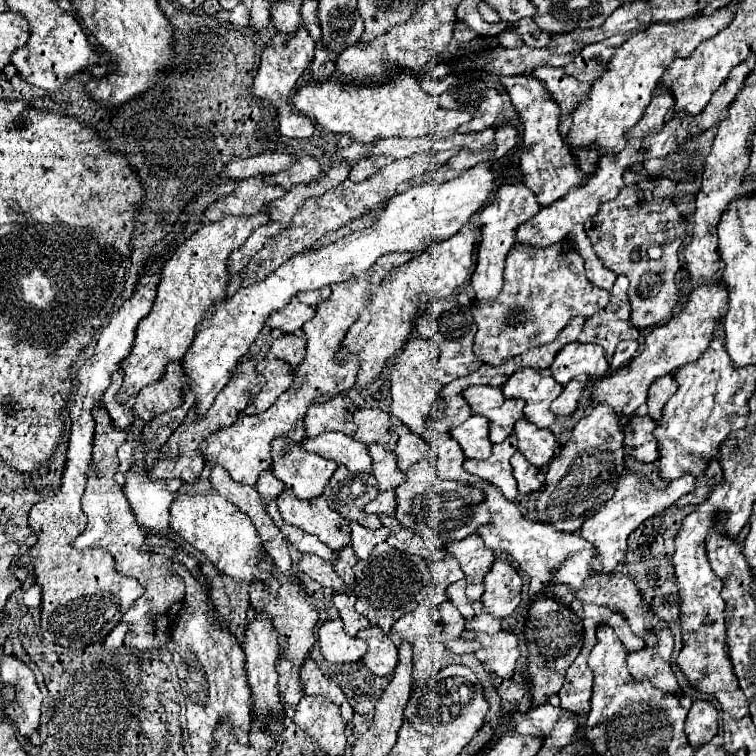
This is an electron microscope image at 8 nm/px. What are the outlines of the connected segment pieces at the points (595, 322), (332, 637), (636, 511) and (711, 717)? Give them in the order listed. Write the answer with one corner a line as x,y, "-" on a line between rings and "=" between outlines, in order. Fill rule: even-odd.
617,276
615,286
611,288
609,304
587,318
583,332
579,334
581,342
597,342
603,346
607,358
615,354
615,346
627,338
639,338
635,326
631,326
631,306
627,300
629,280
625,276
=
329,620
319,628
319,650
325,660
333,664
351,664
363,658
367,644
361,638
349,636
343,630
343,622
=
635,472
621,474
613,498
595,516
587,518
581,526
581,538
591,542
591,546
595,546
595,550
597,550
595,566
591,566
591,570
595,570
595,574
601,574
601,572
607,574
607,570
615,570
617,564
625,558
629,534
635,528
639,528
647,518
663,512
673,502
677,502
681,496
691,492
695,488
695,476
683,476
683,480
671,480
667,484
669,484
667,488
655,488
653,484
649,484
645,478
641,478
=
695,700
685,720
685,734
691,746
701,746
717,736
717,710
711,702

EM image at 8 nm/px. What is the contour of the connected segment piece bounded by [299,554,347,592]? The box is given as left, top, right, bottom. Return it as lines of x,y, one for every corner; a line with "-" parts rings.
303,554
299,560
299,568
309,578
319,582
323,588
333,588
335,592
347,592
345,582
335,574
333,566
329,562
325,562
323,558
319,558
315,554

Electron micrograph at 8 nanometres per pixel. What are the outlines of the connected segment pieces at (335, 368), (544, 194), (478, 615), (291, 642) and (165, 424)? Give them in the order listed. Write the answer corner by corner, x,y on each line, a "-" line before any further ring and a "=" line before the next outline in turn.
385,254
381,258
377,258
375,266
371,266
367,272
331,286
331,296
321,302
321,306
317,308
313,320
309,320
303,326
303,336
307,338
307,354
303,358
303,362
295,368
295,384
283,392
277,402
261,412
261,414
239,414
235,424
225,426
223,430
217,430
217,434
213,434
211,438
207,438
207,442
203,442
201,446
201,454
205,456
205,468
209,470
213,464
225,468
229,472
229,476
239,482
239,484
249,484
253,486
259,478
259,474
263,470
267,470
271,466
271,440
275,436
289,436
291,442
301,442
305,436
303,430
303,416
307,412
307,406
311,406
311,402
315,402
315,398
329,394
337,396
341,392
347,392
349,388
353,388
355,384
355,376
359,370
359,358
349,358
343,364
335,362
335,352
341,344
341,340
345,338
347,330
355,324
355,320
359,318
361,308
367,302
367,296
371,294
371,290
381,284
383,278
389,276
391,268
407,262
411,258
411,254
=
513,76
503,78
501,84
509,92
515,108
521,114
523,122
523,154
519,158
521,170
525,174
525,184
533,190
537,196
539,206
549,206
551,202
557,202
567,194
567,190
575,186
583,186
585,178
577,168
577,162
569,150
569,146
563,142
557,126
559,126
559,106
549,96
545,84
541,80
531,80
527,76
=
481,601
472,603
474,609
474,618
471,622
466,623
465,629
468,631
482,631
488,635
493,635
501,629
501,621
492,617
483,610
=
275,574
275,578
279,580
279,592
277,594
269,594
261,582
253,582
251,584
251,592
249,592
249,600
251,600
251,608
259,614
263,614
265,618
271,620
271,624
275,626
277,634
279,634
279,646
281,646
281,654
279,654
279,662
277,662
277,674
279,674
279,698
283,702
283,706
297,706
303,690
301,690
301,682
299,682
299,672
301,666
309,654
309,650
315,644
315,636
313,636
313,628
317,624
317,610
313,604
313,598
307,596
307,590
299,584
293,584
289,578
285,578
283,574
=
189,390
181,408
177,408
177,410
173,410
169,414
161,414
161,416
153,418
151,422
147,422
143,426
143,432
141,432
145,444
149,448
157,450
175,432
175,428
183,422
183,418
187,416
187,410
193,406
193,402
195,402
195,394
193,394
193,390

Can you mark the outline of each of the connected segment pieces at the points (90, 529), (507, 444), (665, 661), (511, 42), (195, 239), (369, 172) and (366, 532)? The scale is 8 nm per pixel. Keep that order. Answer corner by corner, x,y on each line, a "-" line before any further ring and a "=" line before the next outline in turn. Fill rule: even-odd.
97,406
93,412
95,418
95,438
93,438
93,460
91,460
91,472
87,478
87,488
83,492
83,512
87,516
87,528
81,536
73,540
73,546
79,548
103,548
115,558
117,572
135,578
145,588
145,594
131,604
131,608
123,614
121,622
129,626
125,634
125,646
149,652
149,650
161,650
171,642
171,628
177,620
179,610
183,608
183,596
185,596
185,582
169,572
169,558
167,556
153,556
143,542
145,534
139,530
139,524
135,522
135,516
131,516
131,506
127,506
127,498
123,498
121,486
115,482
117,472
117,448
125,442
127,432
115,430
107,410
103,406
=
511,434
507,440
493,446
493,454
487,460
467,460
465,458
463,468
469,474
495,484
503,492
505,498
515,500
519,490
517,490
517,482
511,474
511,464
509,464
509,458
515,454
515,450
517,450
517,438
=
655,618
651,630
655,630
657,646
645,646
643,650
631,652
627,656
627,668
637,680
647,678
659,690
675,694
679,684
671,668
671,652
673,652
671,630
663,618
=
511,28
511,30
503,32
503,34
499,34
499,36
497,36
497,40
499,40
499,44
501,44
503,48
517,48
517,46
521,46
521,44
523,44
523,42
521,42
521,38
517,36
515,28
=
267,212
257,216
225,216
221,222
201,226
191,238
175,248
171,258
165,262
161,272
161,282
157,286
157,298
143,322
137,326
135,344
131,354
121,362
123,384
117,392
117,400
123,404
131,396
137,396
139,390
147,384
157,382
165,374
169,362
181,362
183,354
195,338
197,326
207,318
211,302
215,298
225,298
225,286
229,282
227,258
233,250
243,246
245,238
263,224
269,222
=
375,156
375,158
363,158
363,162
357,162
351,172
349,172
349,180
353,182
361,182
365,178
371,178
375,172
379,172
383,166
391,164
393,158
391,156
=
351,522
351,546
359,560
369,558
371,550
379,542
385,542
387,536
389,536
389,530
385,526
379,530
369,530
369,528
363,528
359,522

